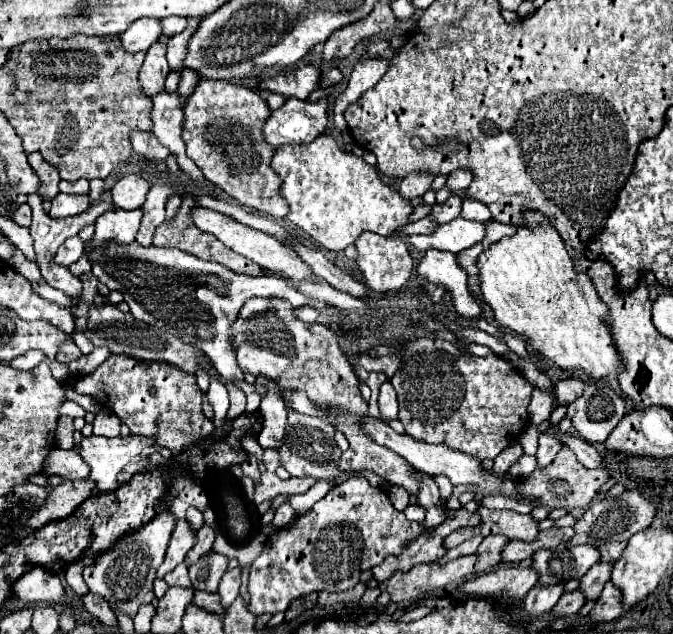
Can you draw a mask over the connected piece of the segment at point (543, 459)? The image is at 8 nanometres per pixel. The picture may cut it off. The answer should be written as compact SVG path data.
M540 432L540 446L538 446L538 454L536 454L538 468L546 468L556 458L560 448L562 448L562 444L554 436Z

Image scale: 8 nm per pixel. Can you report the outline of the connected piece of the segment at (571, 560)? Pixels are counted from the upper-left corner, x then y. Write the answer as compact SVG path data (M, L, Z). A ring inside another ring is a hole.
M558 544L554 550L538 550L532 560L532 568L538 572L538 586L550 586L556 582L568 582L572 578L582 580L582 576L600 560L600 552L594 546L574 546L568 548L566 544Z

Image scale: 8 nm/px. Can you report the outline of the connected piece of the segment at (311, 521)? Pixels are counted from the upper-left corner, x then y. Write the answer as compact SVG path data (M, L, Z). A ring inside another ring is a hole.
M350 478L334 486L304 516L268 538L262 554L250 566L250 612L286 612L290 602L312 592L346 592L360 582L364 570L382 564L386 556L400 554L410 540L422 534L420 522L406 520L382 488L372 488L366 478Z

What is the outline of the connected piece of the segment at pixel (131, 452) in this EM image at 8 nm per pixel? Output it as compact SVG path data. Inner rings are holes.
M84 436L78 454L90 466L90 480L96 482L94 492L114 492L120 486L118 474L150 444L154 444L154 440L144 436Z

